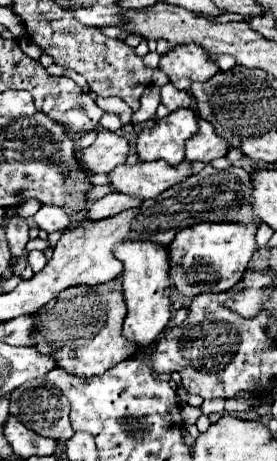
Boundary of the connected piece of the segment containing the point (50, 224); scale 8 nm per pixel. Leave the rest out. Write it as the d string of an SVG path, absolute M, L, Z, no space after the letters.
M42 205L38 209L38 213L34 215L34 223L40 229L46 229L48 233L56 231L56 229L68 229L70 227L70 217L66 215L64 209L54 207L54 205Z

